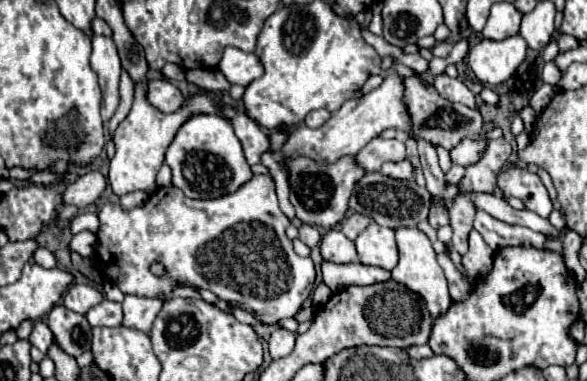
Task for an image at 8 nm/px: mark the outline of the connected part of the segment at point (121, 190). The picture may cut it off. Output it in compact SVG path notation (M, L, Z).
M137 82L135 84L133 108L131 108L129 116L115 130L115 148L117 148L117 152L111 158L109 176L107 176L109 186L111 186L115 196L125 196L125 194L137 192L137 190L151 194L157 188L155 176L157 176L157 172L159 172L159 168L161 168L161 164L165 160L165 150L171 144L171 140L175 138L175 134L181 128L181 124L191 114L197 114L197 112L215 114L219 110L207 96L195 96L193 100L187 100L187 104L179 112L161 114L161 112L157 112L157 108L151 108L151 104L147 102L145 92L147 92L145 84Z

